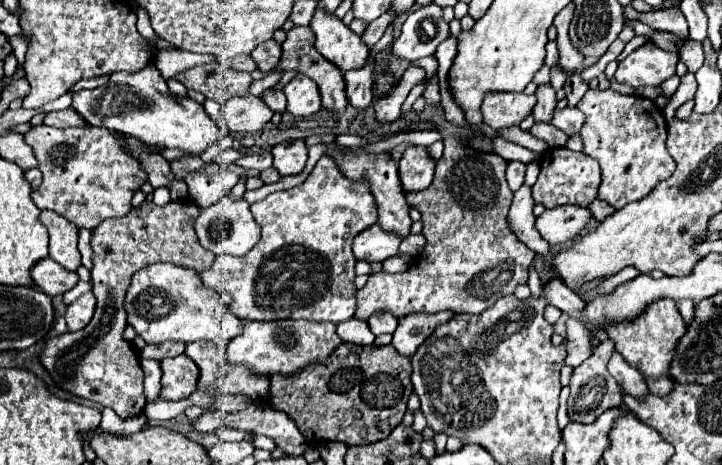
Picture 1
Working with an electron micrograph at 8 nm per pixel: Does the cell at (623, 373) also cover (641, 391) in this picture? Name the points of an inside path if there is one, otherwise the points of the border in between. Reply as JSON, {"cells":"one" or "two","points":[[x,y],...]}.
{"cells":"one","points":[[629,384]]}

